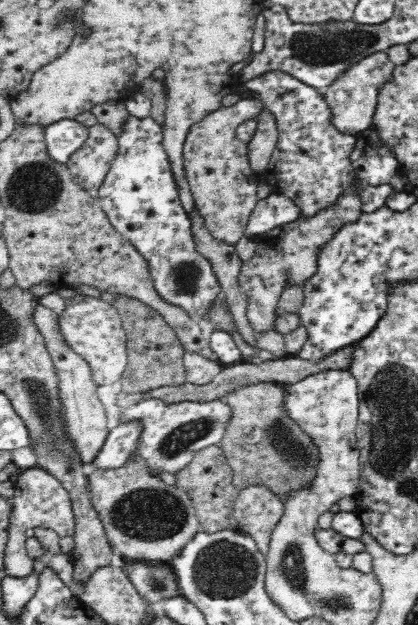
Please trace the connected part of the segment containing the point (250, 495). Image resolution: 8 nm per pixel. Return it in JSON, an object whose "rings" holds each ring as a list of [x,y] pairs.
{"rings":[[[254,483],[238,490],[233,506],[239,527],[254,538],[265,555],[272,528],[283,512],[282,499],[265,483]]]}

